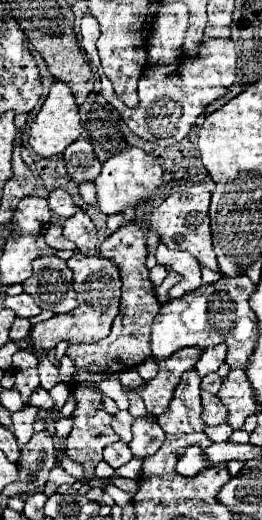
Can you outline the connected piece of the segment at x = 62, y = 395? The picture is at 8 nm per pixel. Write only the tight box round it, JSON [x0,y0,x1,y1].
[49,383,70,411]

